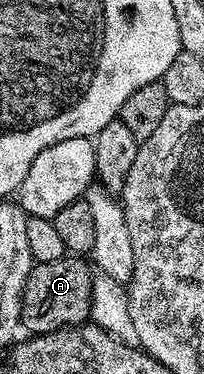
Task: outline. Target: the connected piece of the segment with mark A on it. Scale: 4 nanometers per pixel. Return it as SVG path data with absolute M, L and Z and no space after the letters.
M82 256L35 262L22 293L22 326L30 329L31 335L36 335L83 325L90 317L94 279L91 263Z

